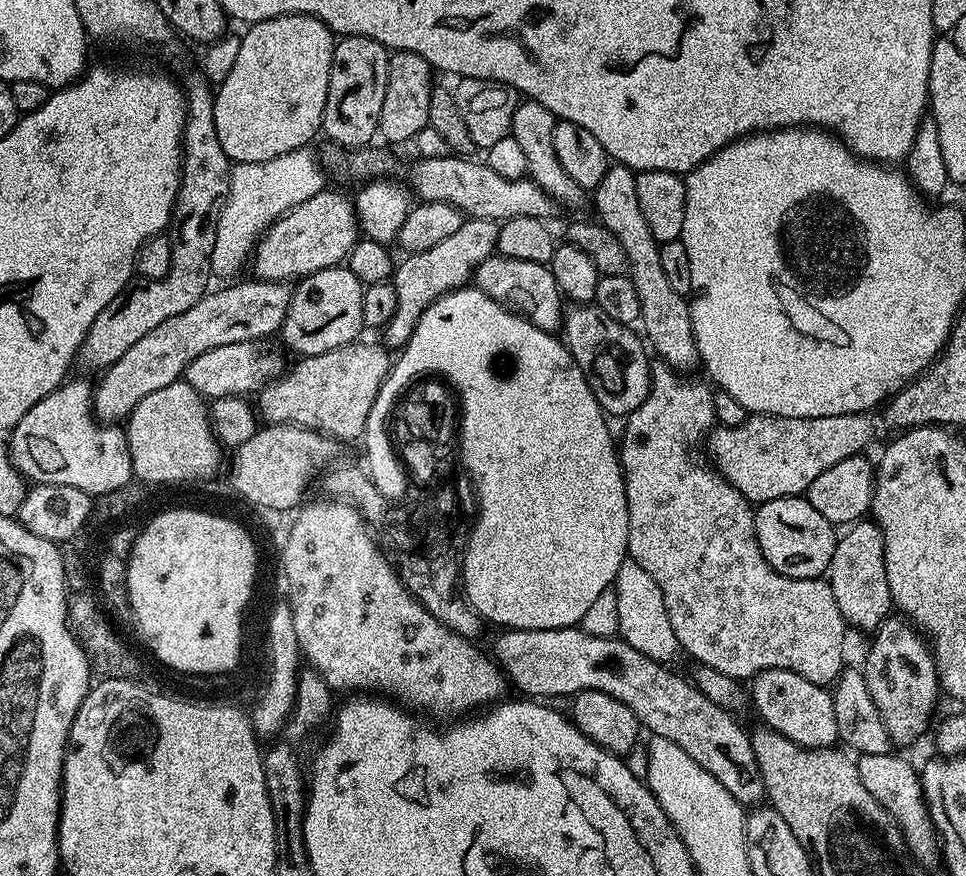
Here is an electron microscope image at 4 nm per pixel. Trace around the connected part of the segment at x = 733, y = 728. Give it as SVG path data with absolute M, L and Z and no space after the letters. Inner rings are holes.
M578 626L550 630L513 628L499 634L490 652L507 683L520 691L517 693L528 698L571 698L577 692L602 690L602 694L610 694L610 698L618 698L618 702L630 706L645 733L668 738L686 750L703 770L726 786L738 803L756 806L765 799L751 735L747 731L744 733L733 713L710 702L691 679L683 680L668 669L671 667L654 658L646 658L646 654L638 654L634 646L616 636L598 638L586 634Z

